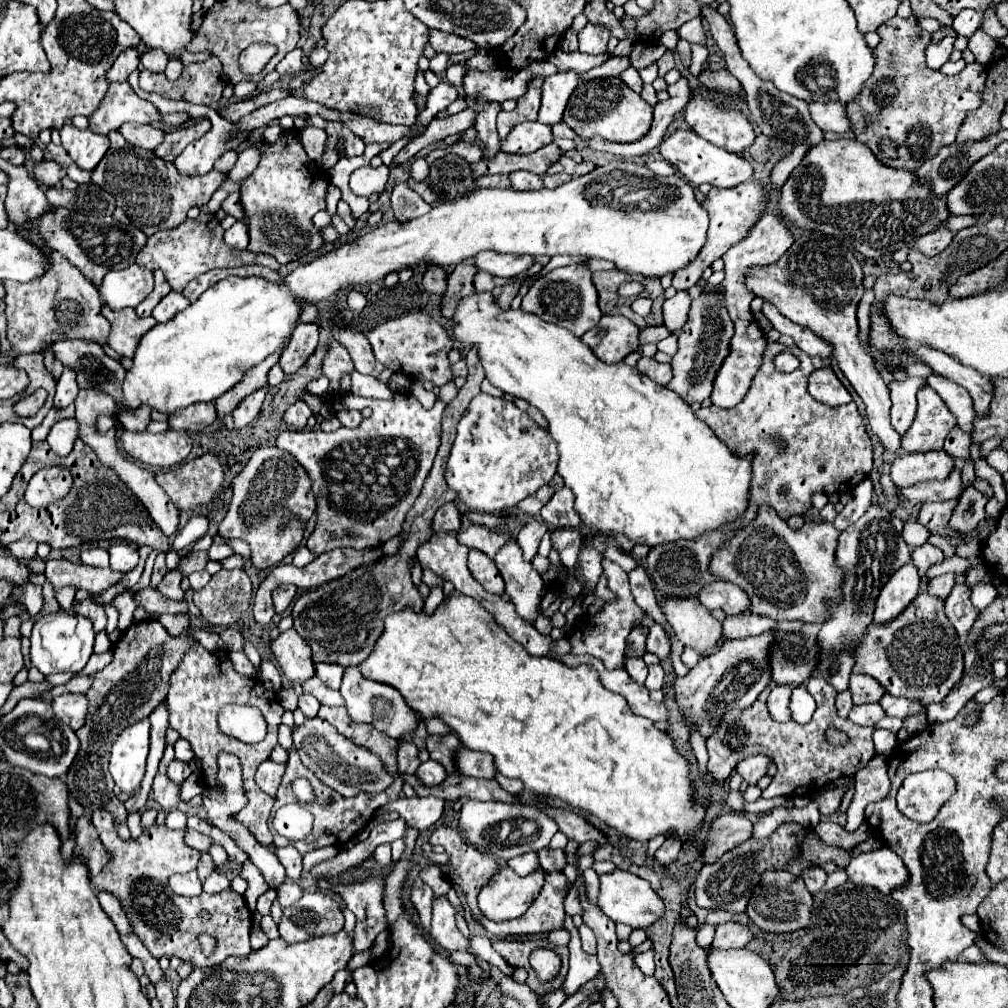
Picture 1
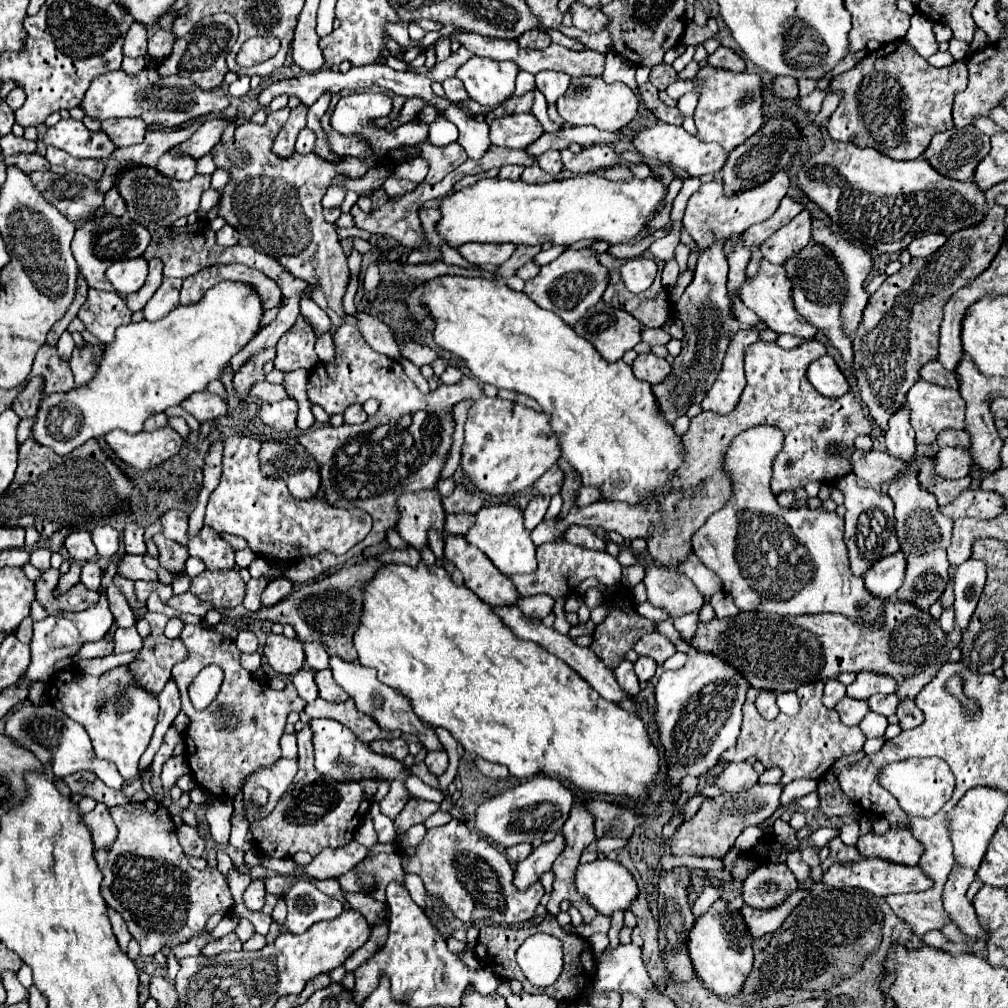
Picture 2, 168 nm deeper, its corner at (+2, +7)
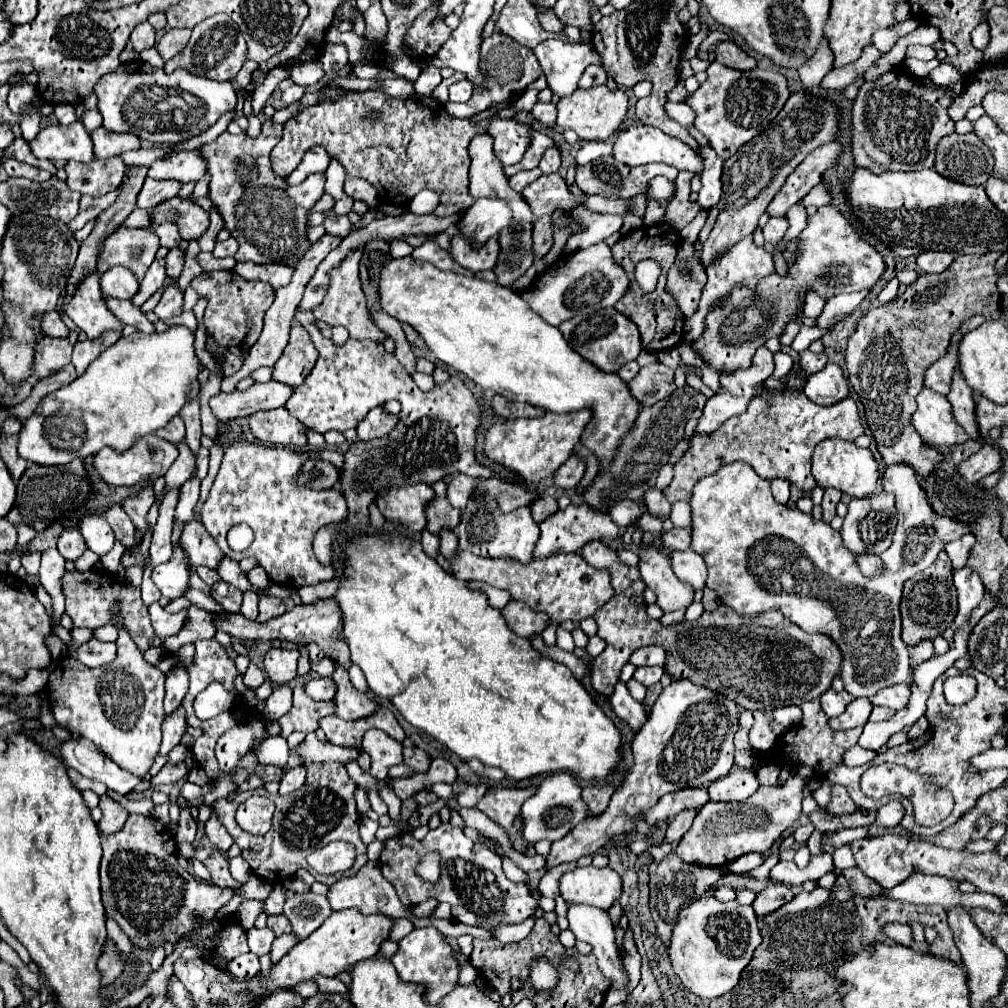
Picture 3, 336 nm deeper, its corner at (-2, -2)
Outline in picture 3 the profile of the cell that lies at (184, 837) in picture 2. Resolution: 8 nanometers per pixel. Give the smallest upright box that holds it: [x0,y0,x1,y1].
[176,807,196,843]

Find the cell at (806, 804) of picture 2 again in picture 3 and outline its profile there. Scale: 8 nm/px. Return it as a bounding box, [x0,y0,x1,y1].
[676,771,806,867]

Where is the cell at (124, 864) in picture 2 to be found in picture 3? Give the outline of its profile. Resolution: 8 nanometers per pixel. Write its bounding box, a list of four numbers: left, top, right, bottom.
[100,813,234,949]

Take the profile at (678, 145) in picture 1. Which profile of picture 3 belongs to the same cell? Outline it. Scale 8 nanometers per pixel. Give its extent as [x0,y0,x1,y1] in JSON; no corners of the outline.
[612,125,704,175]

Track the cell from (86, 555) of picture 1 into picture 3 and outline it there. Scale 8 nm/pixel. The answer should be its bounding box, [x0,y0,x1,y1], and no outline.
[58,529,86,561]

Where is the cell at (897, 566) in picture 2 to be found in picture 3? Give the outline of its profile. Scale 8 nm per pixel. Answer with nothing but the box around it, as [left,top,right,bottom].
[854,553,882,575]

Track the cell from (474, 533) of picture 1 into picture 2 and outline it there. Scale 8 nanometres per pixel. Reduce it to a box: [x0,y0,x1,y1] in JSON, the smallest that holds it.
[446,514,476,536]

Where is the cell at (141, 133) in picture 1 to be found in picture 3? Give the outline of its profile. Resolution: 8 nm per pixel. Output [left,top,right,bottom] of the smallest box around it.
[90,127,140,159]

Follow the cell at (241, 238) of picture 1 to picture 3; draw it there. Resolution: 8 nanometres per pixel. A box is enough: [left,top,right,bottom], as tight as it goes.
[212,237,238,257]

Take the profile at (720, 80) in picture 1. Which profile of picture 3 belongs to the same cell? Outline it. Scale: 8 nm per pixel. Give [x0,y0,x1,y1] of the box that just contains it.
[716,41,756,71]

